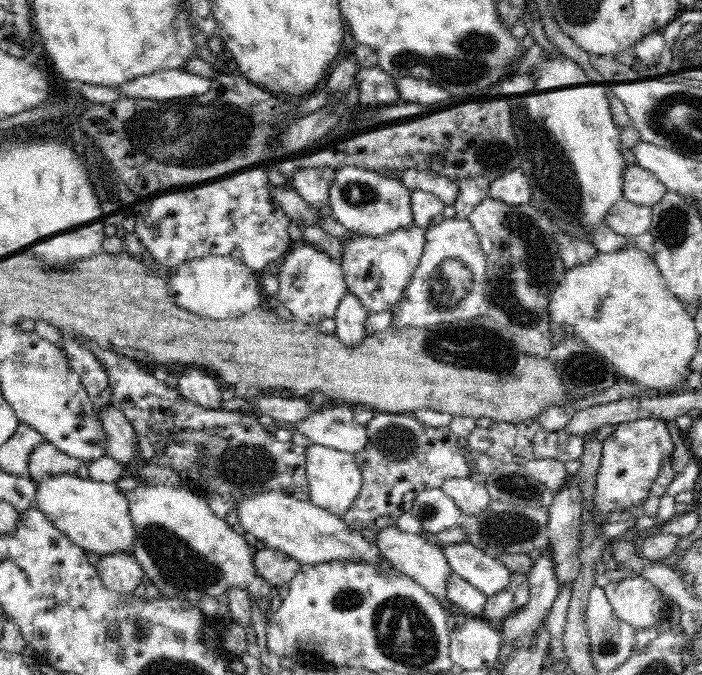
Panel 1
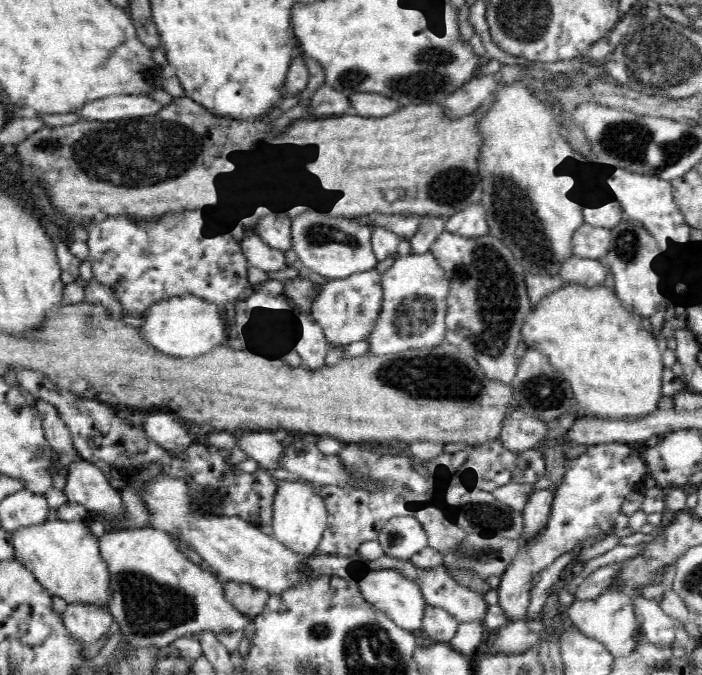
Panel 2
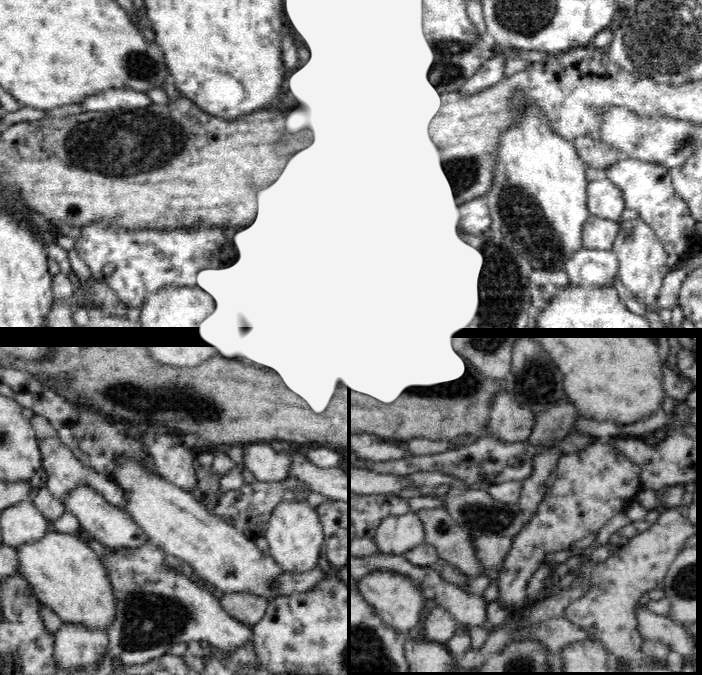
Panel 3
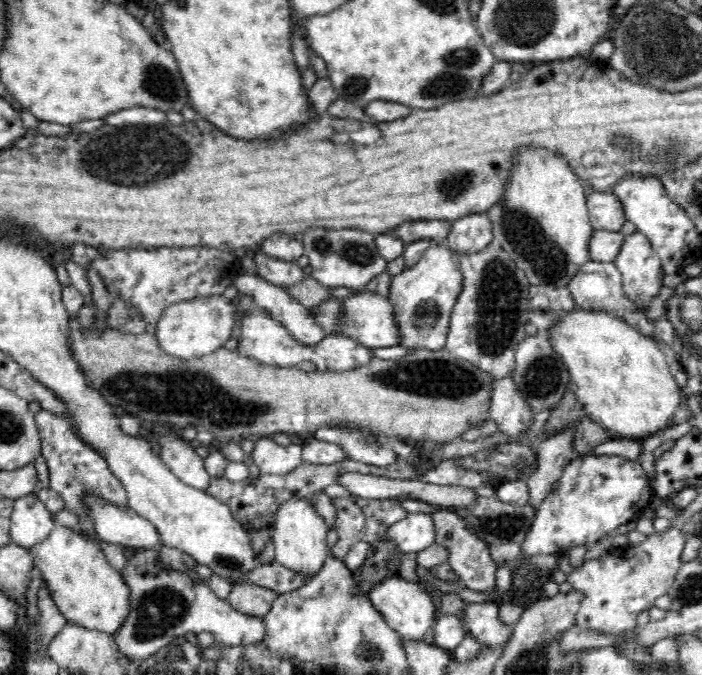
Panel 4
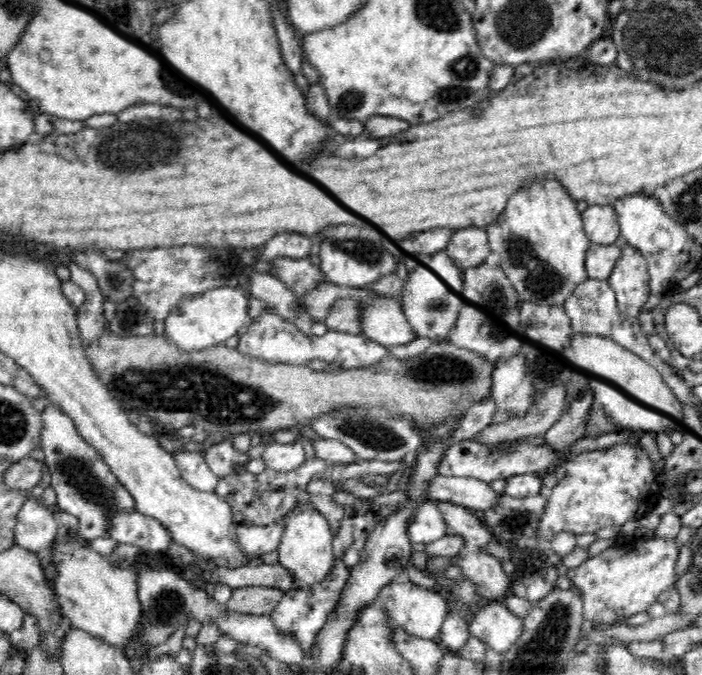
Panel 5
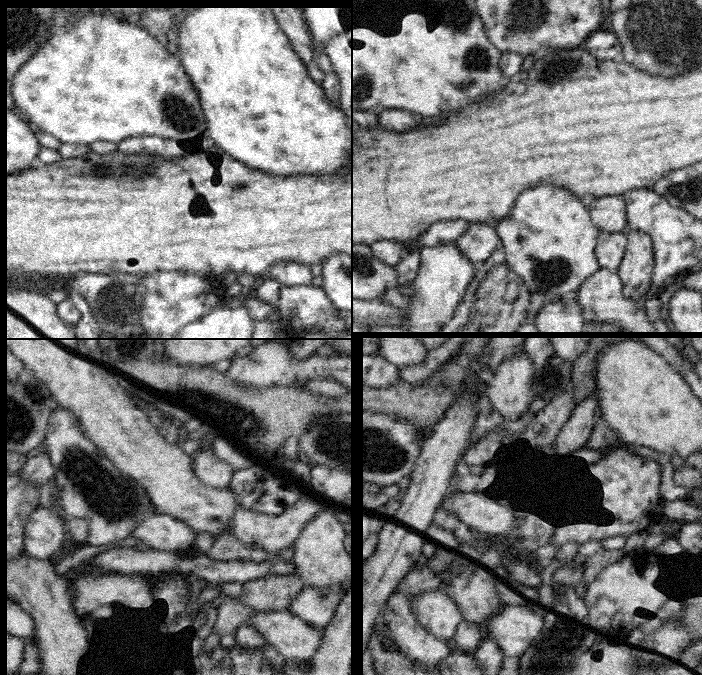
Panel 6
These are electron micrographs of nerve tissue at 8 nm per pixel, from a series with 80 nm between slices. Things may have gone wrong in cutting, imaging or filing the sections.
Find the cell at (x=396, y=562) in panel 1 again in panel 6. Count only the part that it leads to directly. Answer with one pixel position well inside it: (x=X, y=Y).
(x=436, y=611)

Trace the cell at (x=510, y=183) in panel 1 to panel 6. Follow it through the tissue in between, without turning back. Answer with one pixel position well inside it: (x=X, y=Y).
(x=479, y=241)

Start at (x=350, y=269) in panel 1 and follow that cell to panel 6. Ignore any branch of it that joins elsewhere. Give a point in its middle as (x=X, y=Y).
(x=401, y=348)

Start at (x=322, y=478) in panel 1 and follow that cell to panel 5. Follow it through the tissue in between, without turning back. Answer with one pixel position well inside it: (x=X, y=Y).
(x=306, y=551)

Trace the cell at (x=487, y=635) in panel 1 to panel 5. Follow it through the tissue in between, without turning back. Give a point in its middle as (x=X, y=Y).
(x=425, y=655)

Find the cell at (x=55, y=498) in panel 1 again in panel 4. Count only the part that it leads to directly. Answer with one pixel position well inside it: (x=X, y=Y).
(x=87, y=590)

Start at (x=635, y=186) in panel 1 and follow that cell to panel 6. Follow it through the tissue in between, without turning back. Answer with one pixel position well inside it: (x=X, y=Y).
(x=608, y=214)

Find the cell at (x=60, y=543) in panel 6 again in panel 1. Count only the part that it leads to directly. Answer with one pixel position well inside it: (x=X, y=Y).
(x=46, y=459)

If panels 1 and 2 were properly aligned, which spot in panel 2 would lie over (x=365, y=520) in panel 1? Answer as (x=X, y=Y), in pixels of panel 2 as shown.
(x=331, y=547)

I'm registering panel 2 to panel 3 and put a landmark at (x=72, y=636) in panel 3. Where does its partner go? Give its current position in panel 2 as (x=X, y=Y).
(x=77, y=627)

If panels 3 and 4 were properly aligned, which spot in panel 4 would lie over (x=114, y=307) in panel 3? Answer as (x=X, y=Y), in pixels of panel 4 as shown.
(x=125, y=318)

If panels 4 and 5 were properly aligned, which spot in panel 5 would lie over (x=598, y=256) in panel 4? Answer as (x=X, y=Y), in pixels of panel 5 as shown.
(x=589, y=269)

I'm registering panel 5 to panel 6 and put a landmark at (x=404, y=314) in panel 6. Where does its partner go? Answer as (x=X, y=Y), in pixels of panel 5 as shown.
(x=411, y=307)

